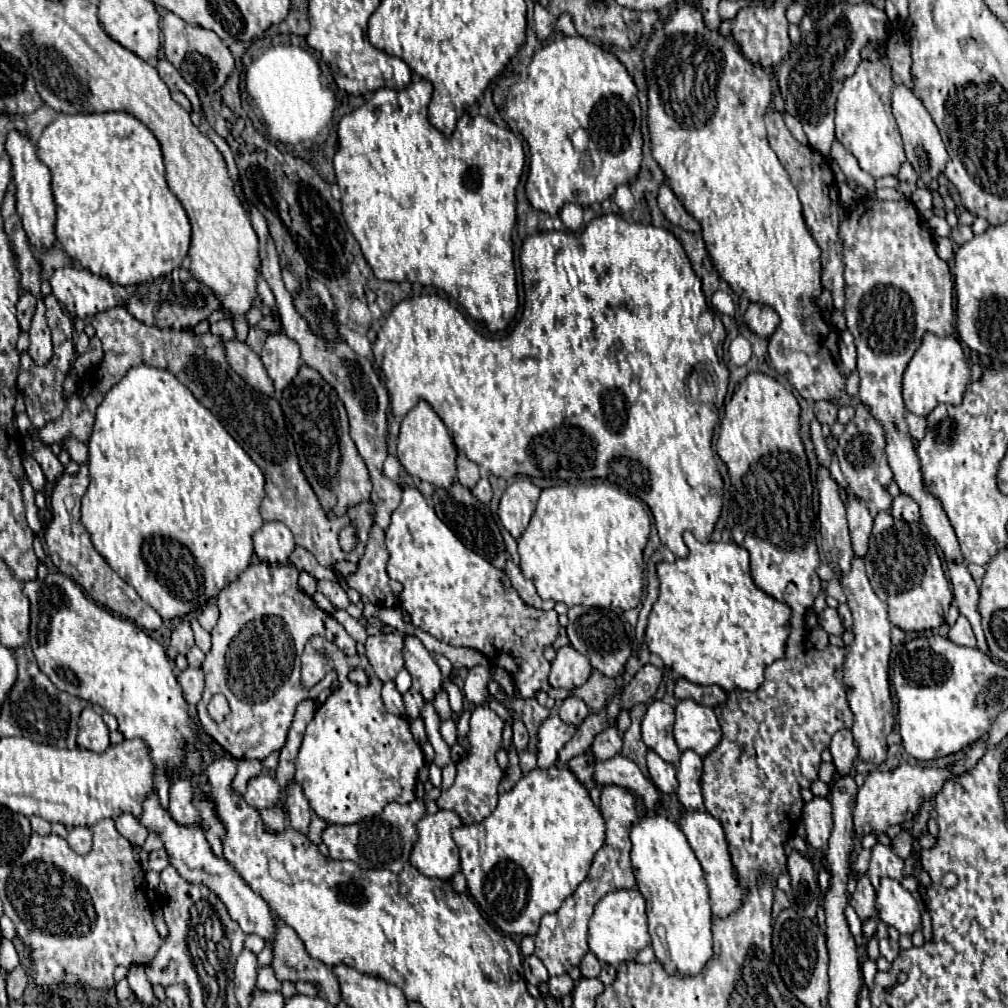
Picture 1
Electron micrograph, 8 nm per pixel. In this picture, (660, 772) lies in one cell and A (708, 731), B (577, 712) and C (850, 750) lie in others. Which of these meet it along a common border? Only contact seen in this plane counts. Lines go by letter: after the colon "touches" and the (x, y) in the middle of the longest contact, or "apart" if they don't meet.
A: apart
B: apart
C: apart

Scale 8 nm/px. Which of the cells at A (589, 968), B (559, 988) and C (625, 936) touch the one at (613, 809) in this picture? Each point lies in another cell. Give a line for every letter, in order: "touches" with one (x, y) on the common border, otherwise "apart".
A: touches (582, 958)
B: touches (558, 975)
C: touches (595, 906)

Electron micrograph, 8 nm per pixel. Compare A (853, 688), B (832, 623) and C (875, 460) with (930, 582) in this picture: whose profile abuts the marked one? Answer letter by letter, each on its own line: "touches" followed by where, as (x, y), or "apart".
A: touches (875, 592)
B: apart
C: touches (880, 511)

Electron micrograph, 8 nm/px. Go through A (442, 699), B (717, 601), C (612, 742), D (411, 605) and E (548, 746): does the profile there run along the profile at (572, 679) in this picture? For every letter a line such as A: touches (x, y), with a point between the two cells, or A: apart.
A: apart
B: apart
C: apart
D: touches (549, 675)
E: apart

